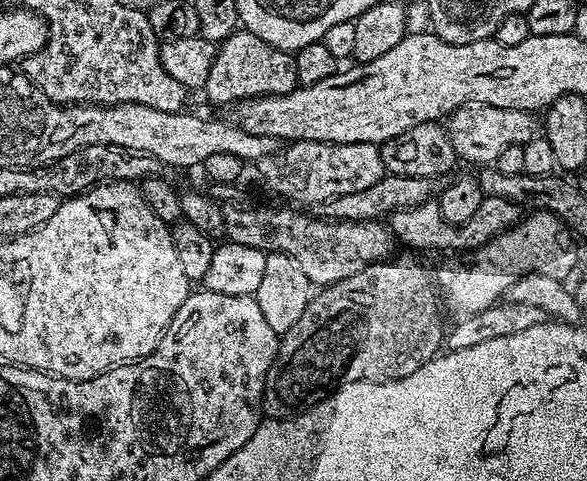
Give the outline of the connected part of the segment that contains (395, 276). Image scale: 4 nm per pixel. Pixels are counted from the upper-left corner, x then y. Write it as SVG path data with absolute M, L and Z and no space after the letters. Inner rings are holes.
M402 255L399 259L391 257L381 263L369 263L364 269L352 273L352 277L321 288L316 297L311 298L300 321L296 321L296 325L292 325L292 329L285 331L279 338L278 352L266 374L261 410L269 418L291 419L294 415L301 415L349 383L387 383L408 377L408 373L416 373L420 365L443 350L443 308L440 306L435 280L434 283L430 280L430 271L420 260L413 259L418 257L410 255Z

